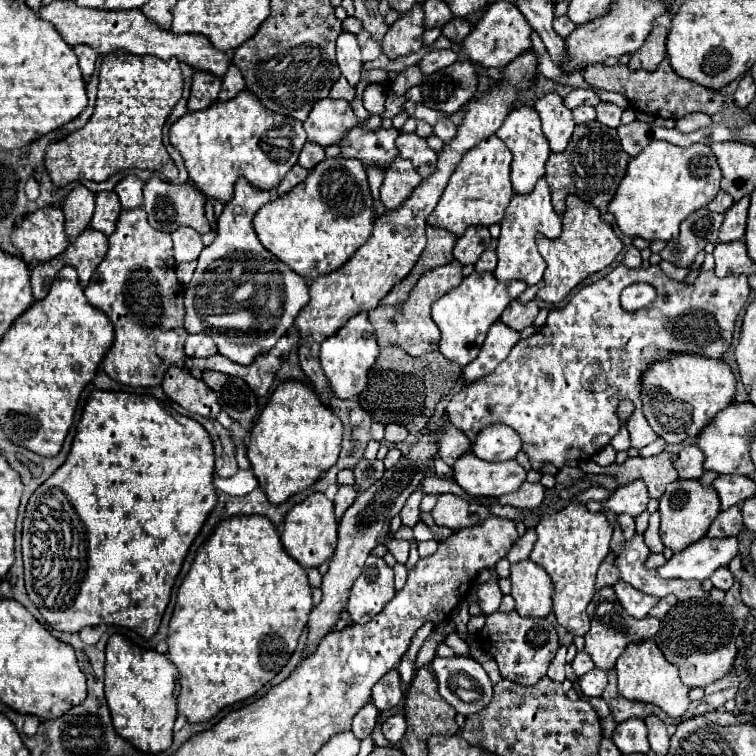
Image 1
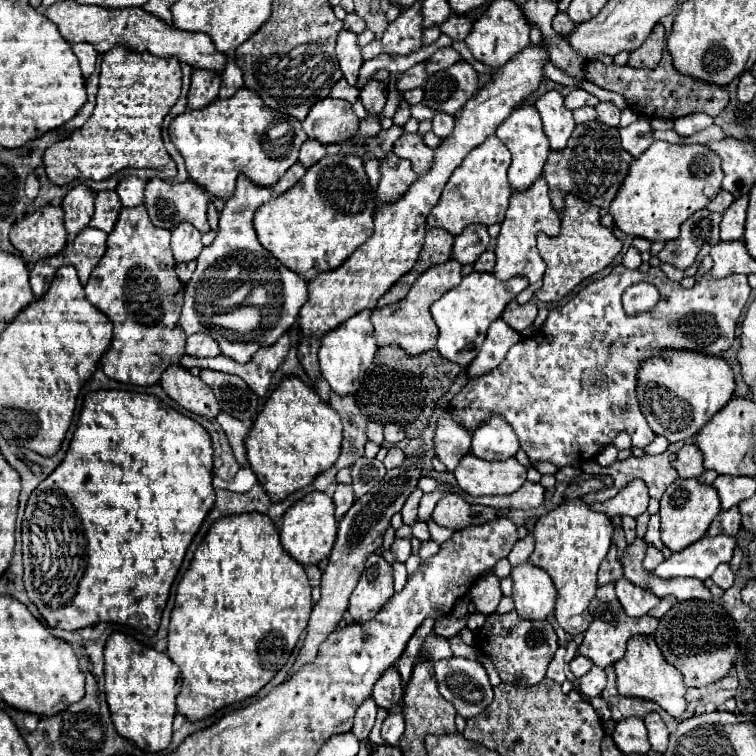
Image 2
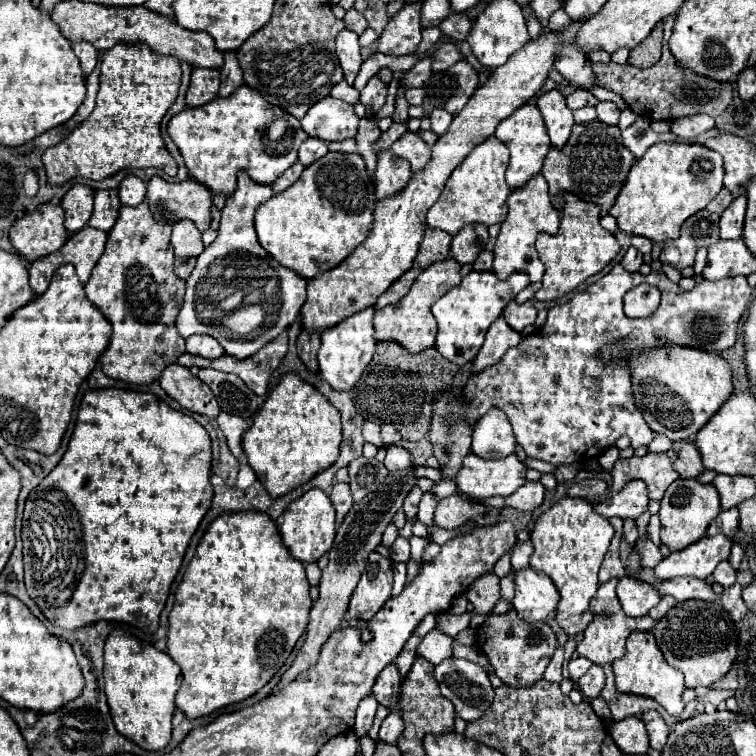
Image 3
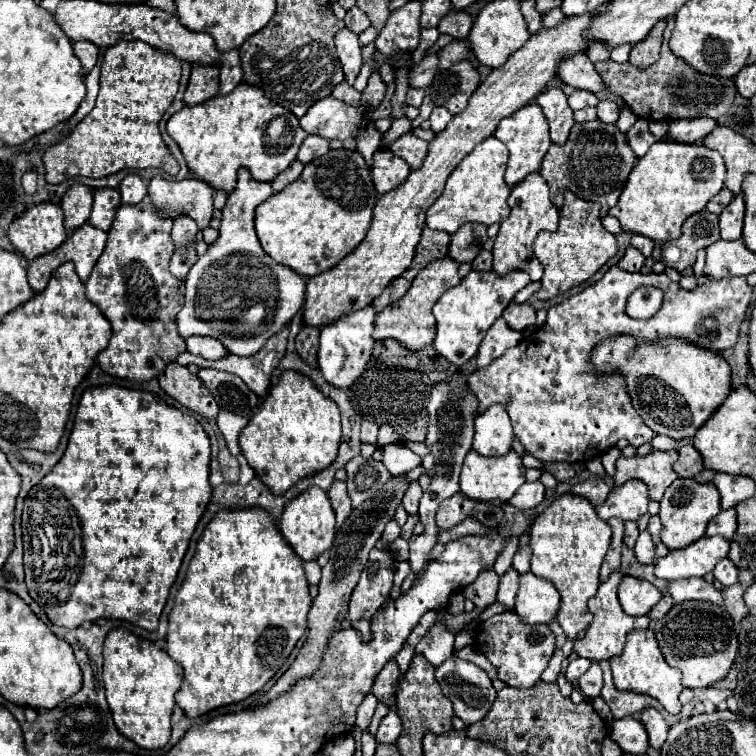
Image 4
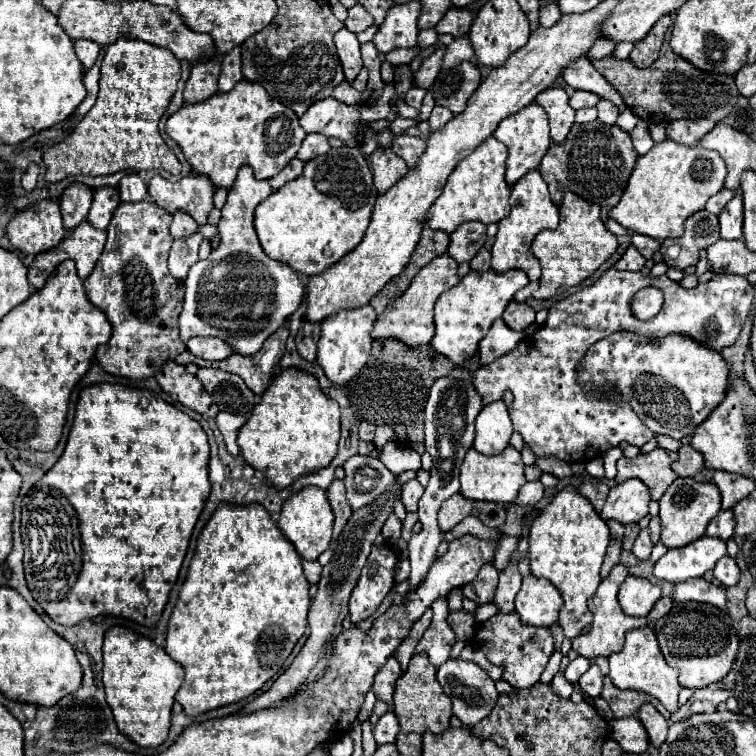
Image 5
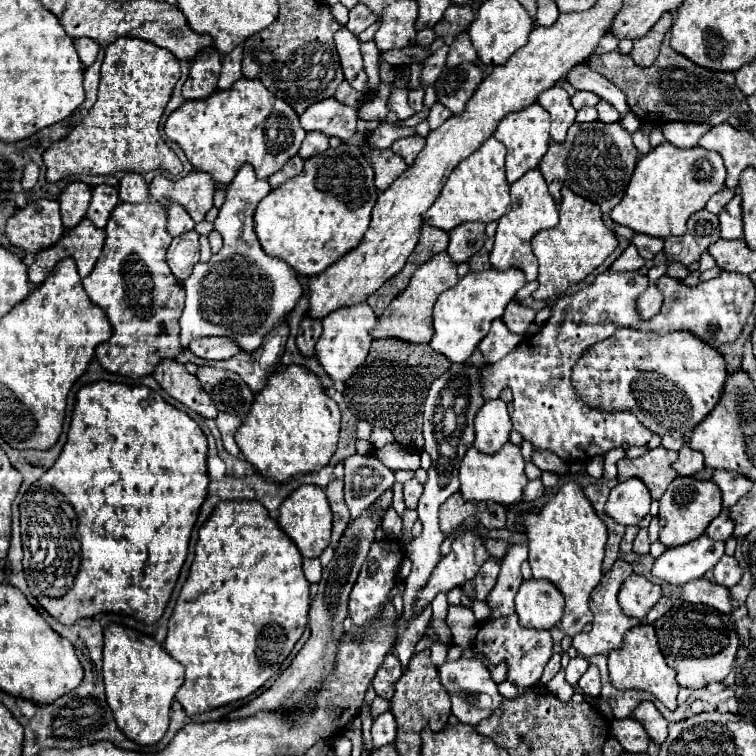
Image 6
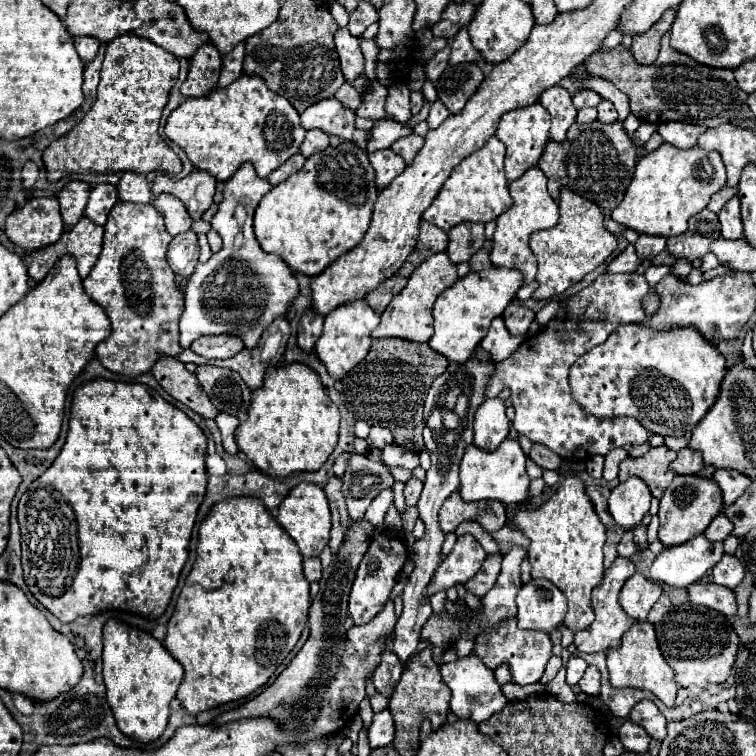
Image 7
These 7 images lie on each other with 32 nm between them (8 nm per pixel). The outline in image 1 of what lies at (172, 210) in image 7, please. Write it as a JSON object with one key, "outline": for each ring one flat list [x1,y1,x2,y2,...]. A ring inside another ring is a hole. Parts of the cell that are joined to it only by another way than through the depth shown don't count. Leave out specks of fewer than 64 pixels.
{"outline":[[178,228,172,234,172,242,174,242,174,258,176,262,192,262,200,256,202,252,202,240,200,234,194,228]]}

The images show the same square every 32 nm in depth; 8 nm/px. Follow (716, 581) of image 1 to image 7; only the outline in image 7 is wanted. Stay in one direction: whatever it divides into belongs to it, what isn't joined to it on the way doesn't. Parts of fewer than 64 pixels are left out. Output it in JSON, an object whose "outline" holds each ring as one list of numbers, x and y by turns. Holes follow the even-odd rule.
{"outline":[[724,554,722,560,712,568,714,584,736,588,744,580,744,566,734,554]]}

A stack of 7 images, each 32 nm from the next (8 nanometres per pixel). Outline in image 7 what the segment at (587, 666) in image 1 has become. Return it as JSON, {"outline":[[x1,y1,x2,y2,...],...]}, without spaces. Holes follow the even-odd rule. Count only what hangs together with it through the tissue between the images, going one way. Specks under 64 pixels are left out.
{"outline":[[570,658,568,664,566,664,566,684,574,688,580,682,580,678,584,676,586,666,588,664,582,658]]}

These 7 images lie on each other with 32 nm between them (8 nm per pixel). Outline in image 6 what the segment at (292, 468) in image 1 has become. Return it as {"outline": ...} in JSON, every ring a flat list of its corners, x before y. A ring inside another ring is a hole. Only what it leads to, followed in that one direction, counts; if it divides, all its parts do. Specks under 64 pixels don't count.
{"outline":[[292,364,282,370,274,370,268,376,268,384,256,392,256,402,252,402,250,414,246,422,236,432,236,444,244,458,266,478,276,482,286,482,294,474,318,472,324,464,328,464,330,456,336,450,340,432,340,410,338,404,326,396,320,378,304,366]]}

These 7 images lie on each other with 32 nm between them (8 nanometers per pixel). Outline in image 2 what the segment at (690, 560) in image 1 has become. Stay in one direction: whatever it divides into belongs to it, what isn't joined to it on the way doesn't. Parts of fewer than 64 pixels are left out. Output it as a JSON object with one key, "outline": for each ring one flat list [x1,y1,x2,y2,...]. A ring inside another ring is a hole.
{"outline":[[704,536,688,548,674,552,668,560,658,564,654,574,658,578,676,578,676,576,692,576,698,580,706,580,712,576,718,564,730,562,736,540,732,536]]}

